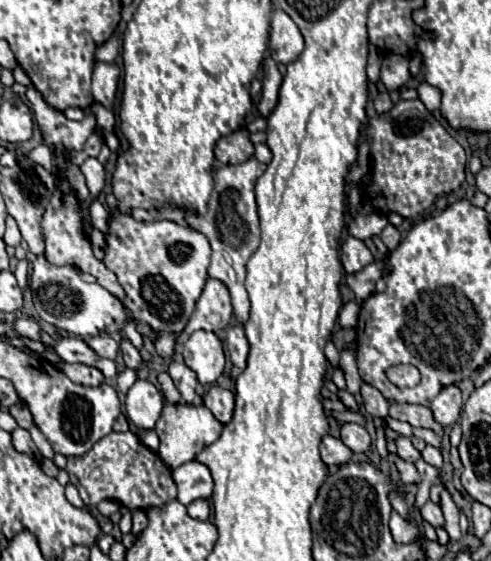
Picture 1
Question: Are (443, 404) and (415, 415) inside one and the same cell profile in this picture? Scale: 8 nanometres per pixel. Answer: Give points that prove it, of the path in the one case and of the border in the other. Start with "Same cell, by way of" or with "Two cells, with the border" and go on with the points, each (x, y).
Two cells, with the border (428, 406), (431, 409), (431, 412), (433, 413), (435, 420), (439, 424), (442, 424), (444, 428)

